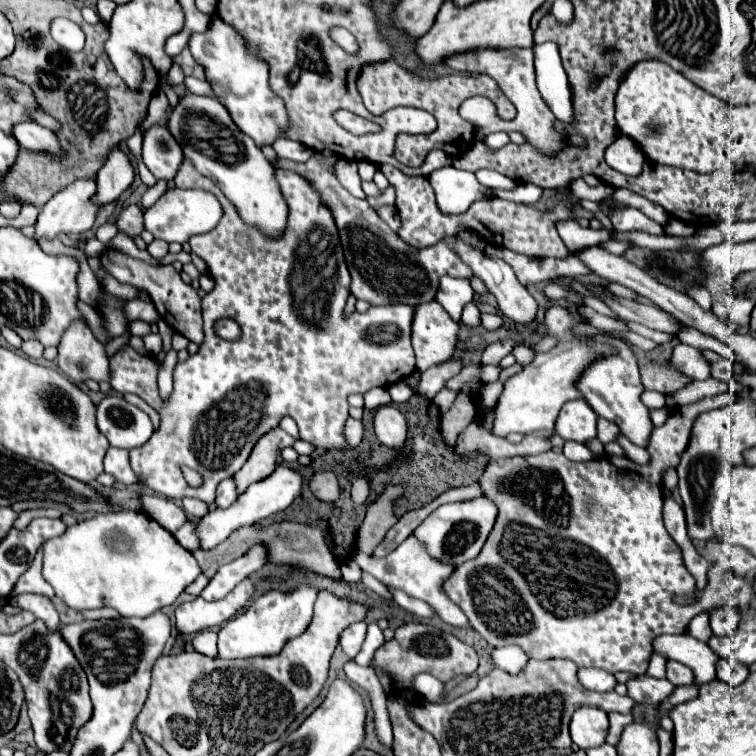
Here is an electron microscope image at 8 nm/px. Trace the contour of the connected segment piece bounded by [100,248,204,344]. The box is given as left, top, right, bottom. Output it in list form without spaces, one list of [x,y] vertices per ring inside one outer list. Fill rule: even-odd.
[[[106,248],[104,254],[100,256],[100,262],[102,262],[102,268],[118,282],[148,290],[158,312],[162,312],[162,318],[176,332],[180,332],[182,336],[186,336],[192,342],[198,342],[198,344],[202,342],[202,338],[204,338],[204,334],[202,334],[202,310],[200,310],[202,300],[200,300],[198,292],[190,284],[186,284],[172,266],[150,266],[150,264],[146,264],[138,258],[132,258],[128,254],[122,254],[114,248]]]

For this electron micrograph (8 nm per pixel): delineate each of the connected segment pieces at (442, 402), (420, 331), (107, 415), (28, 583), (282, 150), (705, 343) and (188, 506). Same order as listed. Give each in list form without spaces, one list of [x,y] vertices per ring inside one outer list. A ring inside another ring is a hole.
[[[444,388],[442,392],[436,394],[434,404],[438,406],[438,410],[440,410],[441,414],[448,412],[448,410],[452,408],[452,404],[456,402],[456,396],[458,396],[458,392],[456,392],[456,390],[450,390],[450,388]]]
[[[426,302],[416,306],[416,320],[412,322],[412,346],[416,354],[416,370],[426,372],[432,366],[444,364],[454,356],[456,344],[458,344],[458,332],[460,324],[454,322],[444,308],[440,308],[438,302]]]
[[[106,394],[96,410],[98,428],[114,448],[132,450],[154,432],[150,416],[118,394]]]
[[[38,550],[32,566],[20,576],[20,580],[16,582],[16,588],[12,590],[10,598],[20,594],[20,592],[34,592],[34,594],[44,594],[44,596],[54,596],[52,586],[44,580],[42,576],[42,550]]]
[[[280,138],[280,140],[274,140],[272,144],[274,152],[282,158],[288,158],[288,160],[294,160],[294,162],[306,162],[314,150],[310,150],[308,146],[300,144],[300,142],[292,142],[292,140],[286,140],[286,138]]]
[[[680,322],[680,326],[678,326],[678,330],[680,330],[680,332],[676,332],[676,336],[680,338],[680,342],[684,342],[684,344],[688,344],[688,346],[694,346],[694,348],[698,348],[698,350],[702,350],[702,348],[714,350],[714,352],[718,352],[720,356],[724,356],[724,358],[728,358],[728,360],[732,360],[732,362],[736,360],[732,348],[730,348],[728,344],[724,344],[722,340],[718,340],[718,338],[714,338],[714,336],[708,336],[708,334],[702,334],[700,330],[694,330],[692,326],[684,326],[682,322]]]
[[[182,498],[182,506],[186,510],[188,516],[192,518],[198,518],[198,516],[204,516],[208,512],[208,504],[198,500],[198,498]]]

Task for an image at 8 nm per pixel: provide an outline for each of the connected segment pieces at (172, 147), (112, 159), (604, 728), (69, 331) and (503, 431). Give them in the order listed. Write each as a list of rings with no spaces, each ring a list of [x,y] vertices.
[[[154,126],[144,134],[144,164],[156,178],[174,180],[180,164],[182,152],[166,126]]]
[[[116,148],[108,156],[104,168],[100,168],[96,178],[96,194],[92,196],[94,204],[108,204],[114,202],[134,180],[134,168],[128,160],[128,156]]]
[[[590,706],[578,708],[570,722],[572,742],[582,750],[604,744],[608,729],[609,719],[606,712],[600,708],[590,708]]]
[[[74,320],[66,328],[58,344],[56,362],[76,384],[88,378],[96,382],[108,380],[108,356],[84,320]]]
[[[574,340],[564,342],[552,348],[550,352],[536,354],[536,358],[524,366],[518,374],[510,376],[504,382],[504,392],[500,394],[496,406],[494,406],[494,424],[492,432],[494,436],[506,438],[510,432],[530,434],[534,430],[552,430],[554,420],[568,400],[582,398],[580,392],[574,388],[574,382],[578,380],[580,372],[596,358],[612,354],[612,348],[604,344],[596,344],[592,340]]]

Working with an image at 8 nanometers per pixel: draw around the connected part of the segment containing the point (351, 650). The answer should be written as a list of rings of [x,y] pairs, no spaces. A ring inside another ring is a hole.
[[[356,622],[350,624],[342,634],[340,634],[340,646],[346,652],[348,658],[354,658],[360,652],[360,646],[366,636],[366,622]]]

